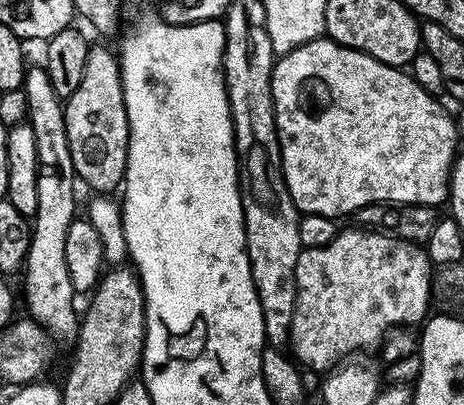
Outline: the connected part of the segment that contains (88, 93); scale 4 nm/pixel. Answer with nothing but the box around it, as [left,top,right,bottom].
[63,45,129,195]

